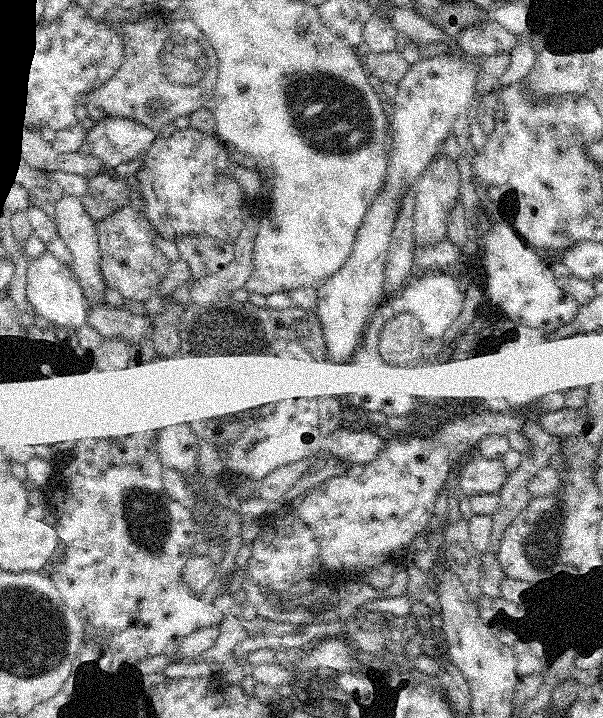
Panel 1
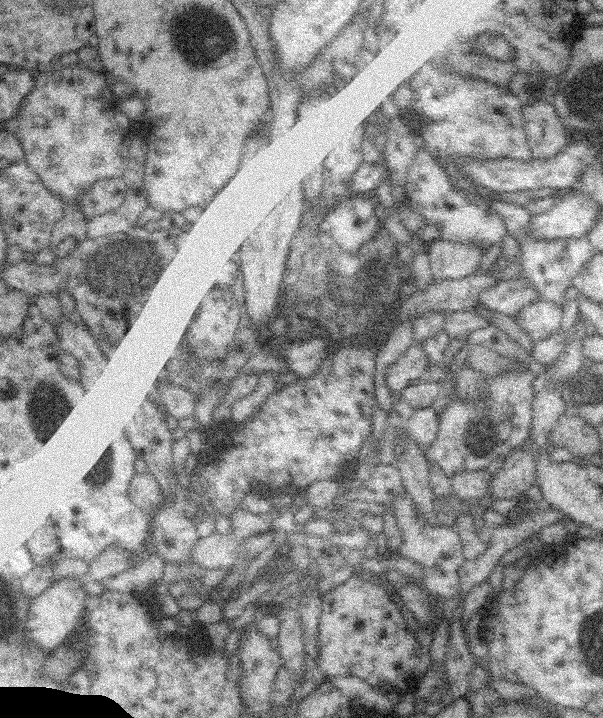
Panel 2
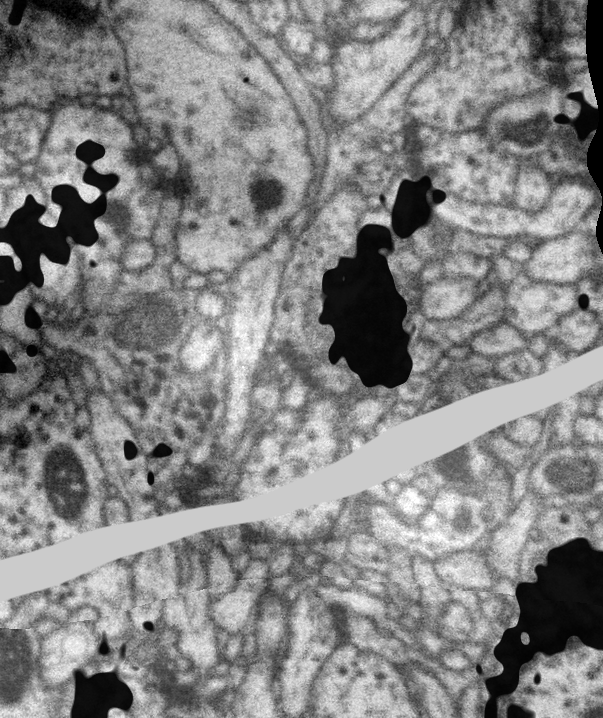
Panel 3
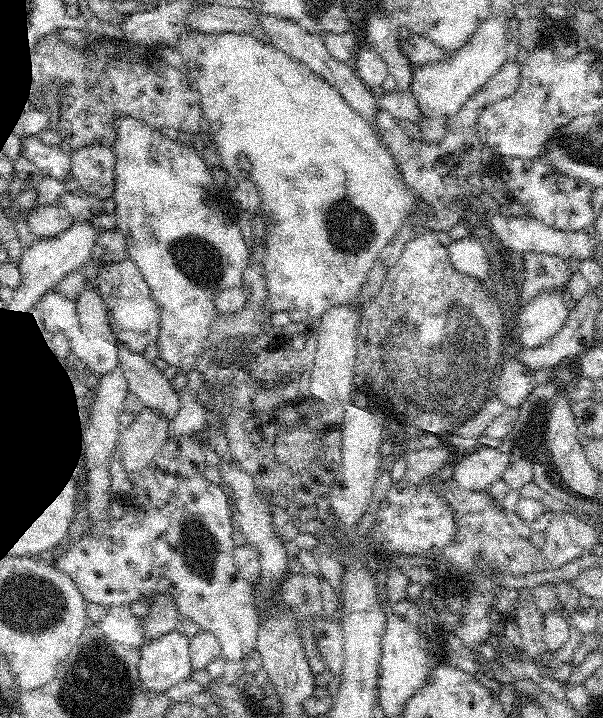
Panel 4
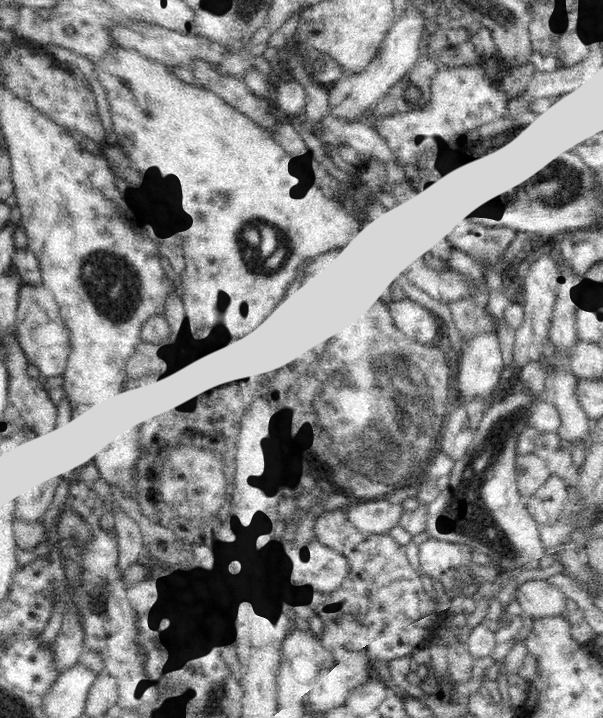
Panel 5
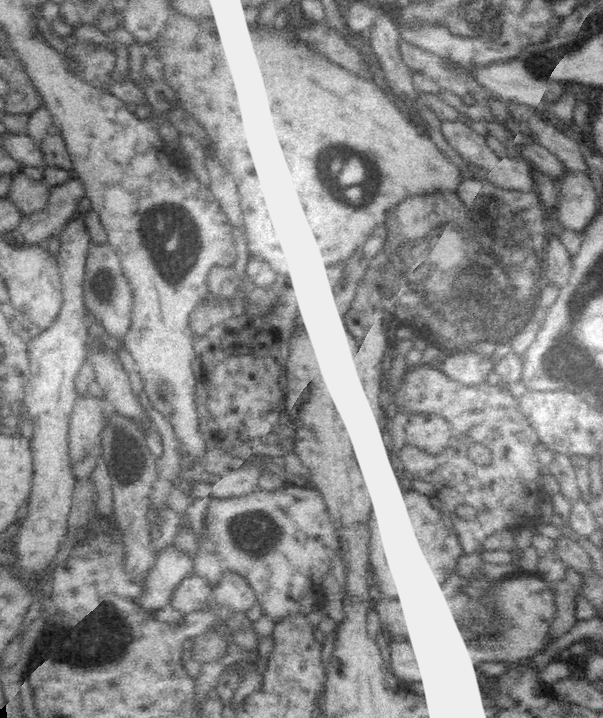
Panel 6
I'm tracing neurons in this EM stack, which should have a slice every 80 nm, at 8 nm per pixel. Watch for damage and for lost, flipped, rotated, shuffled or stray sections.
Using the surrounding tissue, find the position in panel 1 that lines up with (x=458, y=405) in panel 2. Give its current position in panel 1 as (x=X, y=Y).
(x=521, y=522)

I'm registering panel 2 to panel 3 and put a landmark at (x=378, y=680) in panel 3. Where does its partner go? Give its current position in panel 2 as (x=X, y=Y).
(x=373, y=612)

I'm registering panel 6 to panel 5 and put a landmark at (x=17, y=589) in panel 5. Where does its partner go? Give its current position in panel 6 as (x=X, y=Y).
(x=70, y=515)

